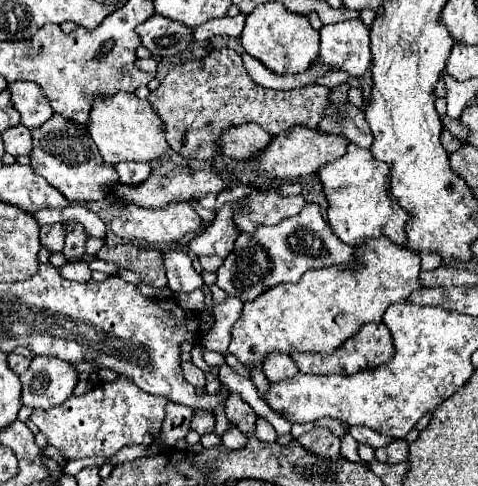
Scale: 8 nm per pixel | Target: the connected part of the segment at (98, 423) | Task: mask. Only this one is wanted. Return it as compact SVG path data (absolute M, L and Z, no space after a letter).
M129 377L103 381L85 395L71 395L65 403L47 411L35 409L31 421L45 433L49 445L63 451L67 459L111 457L127 445L151 445L163 427L167 399L141 391Z

